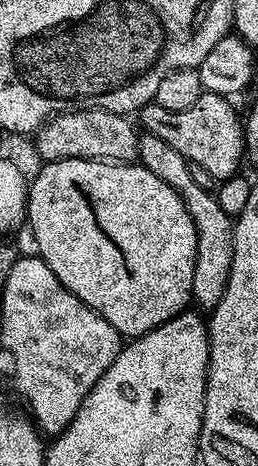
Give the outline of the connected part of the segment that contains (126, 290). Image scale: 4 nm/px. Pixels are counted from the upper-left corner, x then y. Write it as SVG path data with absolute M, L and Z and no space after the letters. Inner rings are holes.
M50 160L40 165L37 177L32 177L29 185L29 203L27 205L27 228L33 231L33 240L37 243L36 255L47 262L47 266L63 282L67 290L75 293L91 310L95 310L115 330L125 338L146 336L160 324L166 324L180 312L186 311L192 301L192 275L195 271L195 250L197 249L197 235L195 223L184 205L183 198L168 185L167 181L157 178L151 170L140 162L110 162L108 160Z

